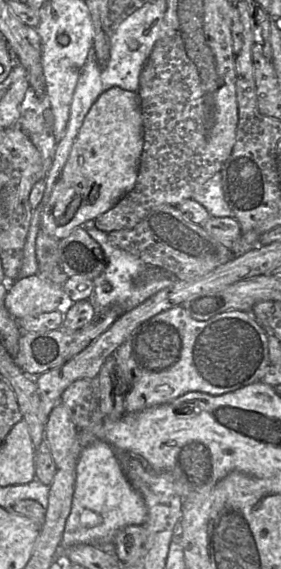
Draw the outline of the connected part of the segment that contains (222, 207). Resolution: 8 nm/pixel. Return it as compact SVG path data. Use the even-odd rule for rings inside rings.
M221 172L197 187L191 199L202 205L211 217L234 218L234 213L224 198Z

